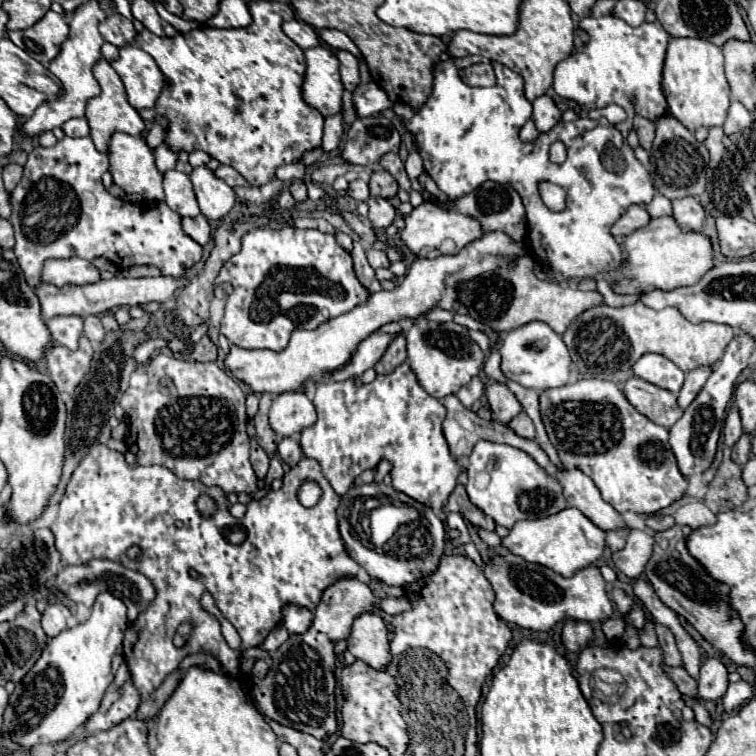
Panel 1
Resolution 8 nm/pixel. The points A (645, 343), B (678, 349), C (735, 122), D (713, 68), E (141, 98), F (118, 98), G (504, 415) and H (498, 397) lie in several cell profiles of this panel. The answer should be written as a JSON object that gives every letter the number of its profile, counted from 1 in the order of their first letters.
{"A":1,"B":1,"C":2,"D":3,"E":4,"F":5,"G":6,"H":6}

